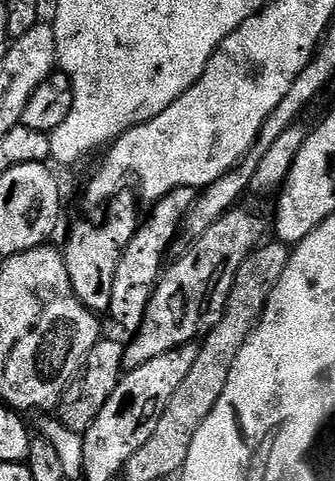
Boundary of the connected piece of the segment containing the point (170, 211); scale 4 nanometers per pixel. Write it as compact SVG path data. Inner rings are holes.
M182 185L175 187L175 191L167 191L163 199L152 202L150 209L153 210L146 217L144 214L131 243L127 243L127 251L123 251L119 267L115 267L115 283L111 286L111 305L107 314L108 320L113 320L125 335L140 331L153 292L157 289L157 282L161 280L161 274L166 268L165 256L170 256L173 240L198 196L198 190Z

